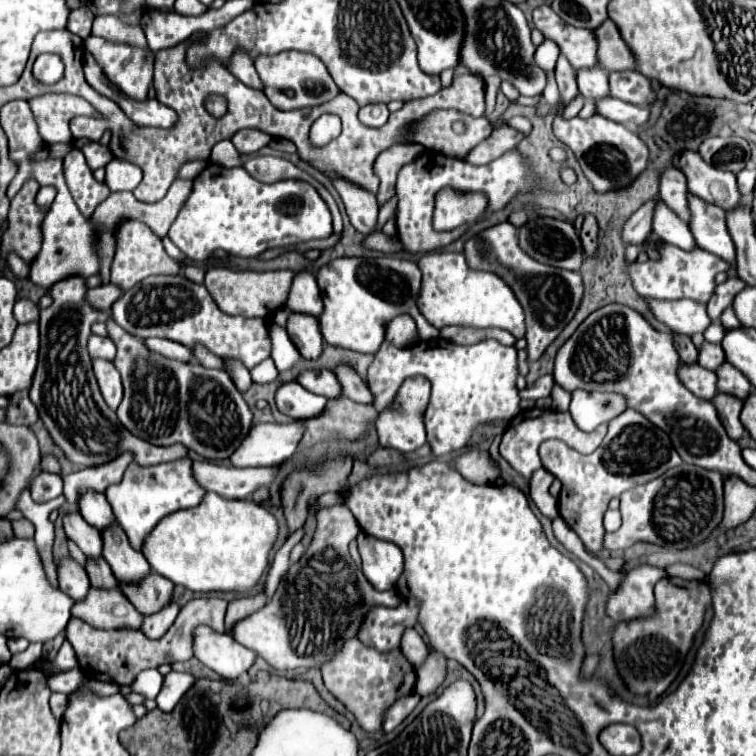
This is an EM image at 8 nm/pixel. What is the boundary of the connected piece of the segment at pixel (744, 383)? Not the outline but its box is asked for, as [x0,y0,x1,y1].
[716,363,752,401]

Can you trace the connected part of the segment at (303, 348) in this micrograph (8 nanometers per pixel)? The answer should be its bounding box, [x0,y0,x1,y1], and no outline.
[288,313,326,361]

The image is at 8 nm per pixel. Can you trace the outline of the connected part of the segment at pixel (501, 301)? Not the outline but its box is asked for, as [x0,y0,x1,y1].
[418,253,526,339]

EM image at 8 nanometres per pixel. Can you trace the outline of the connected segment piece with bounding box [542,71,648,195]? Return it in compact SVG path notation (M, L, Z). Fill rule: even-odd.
M546 71L546 79L548 79L548 85L544 87L544 93L542 93L544 101L548 105L556 105L556 109L558 109L558 113L554 117L554 135L574 151L574 155L576 155L584 175L592 183L594 191L604 195L604 193L620 191L620 189L626 189L628 185L632 185L648 165L648 147L638 137L638 133L630 131L628 127L624 127L616 121L610 121L602 115L592 115L588 119L582 119L576 115L572 119L564 119L562 95L558 93L554 73Z

